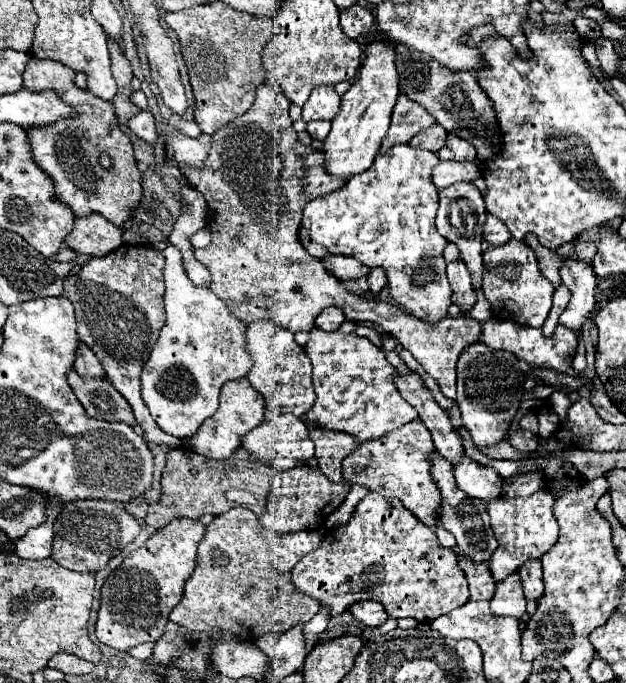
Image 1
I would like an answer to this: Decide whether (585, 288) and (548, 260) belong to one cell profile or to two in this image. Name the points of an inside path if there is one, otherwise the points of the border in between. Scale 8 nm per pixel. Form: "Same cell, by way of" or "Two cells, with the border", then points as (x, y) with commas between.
Two cells, with the border (555, 251), (557, 252), (557, 254), (560, 254), (562, 257), (564, 257), (563, 267), (560, 271), (562, 285)

